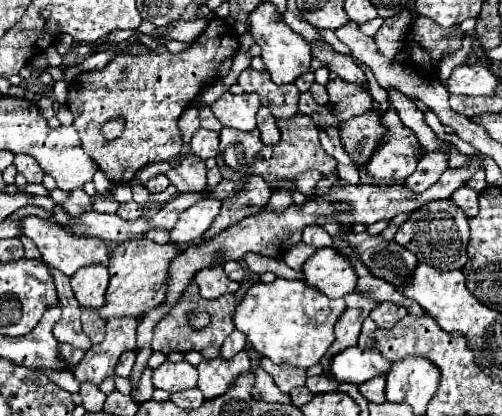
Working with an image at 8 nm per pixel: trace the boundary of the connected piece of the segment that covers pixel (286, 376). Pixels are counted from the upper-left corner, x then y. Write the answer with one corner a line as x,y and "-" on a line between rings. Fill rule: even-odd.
261,358
261,368
275,380
281,392
291,392
297,386
305,384
305,370
291,368
291,366
277,366
269,358

